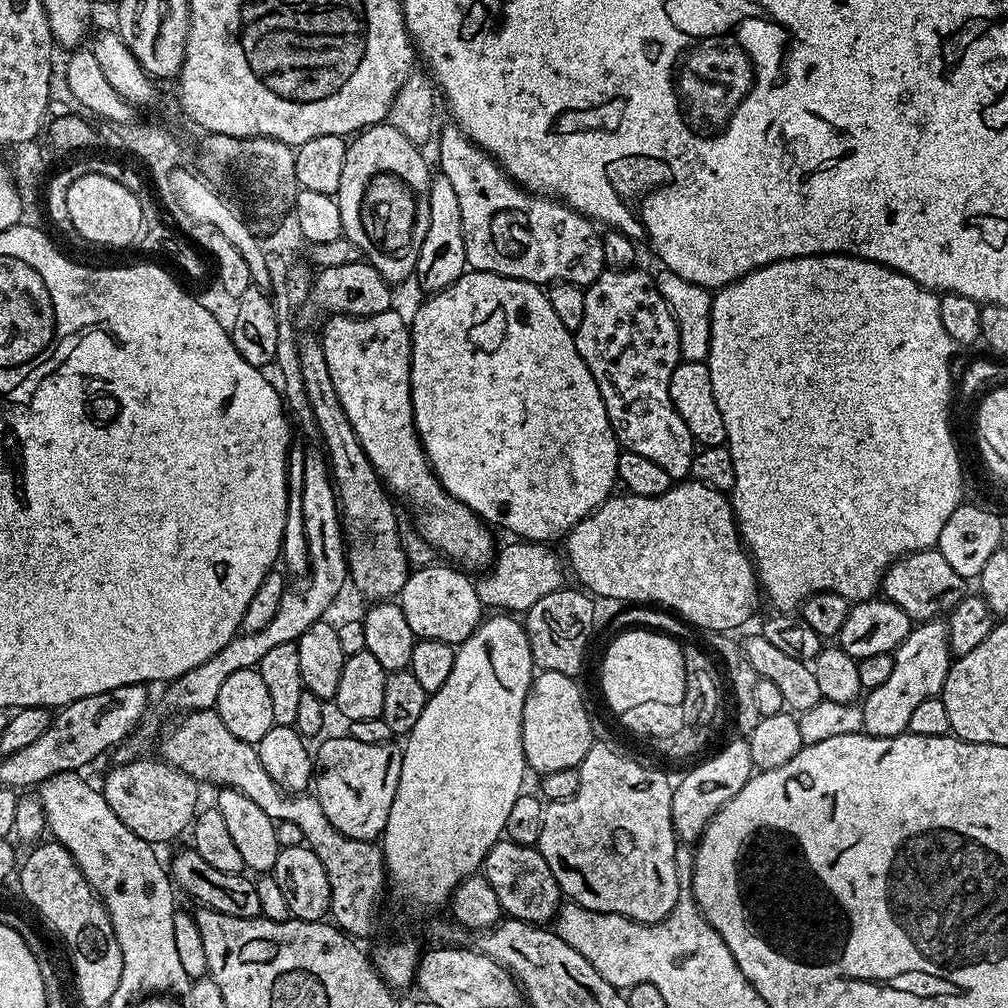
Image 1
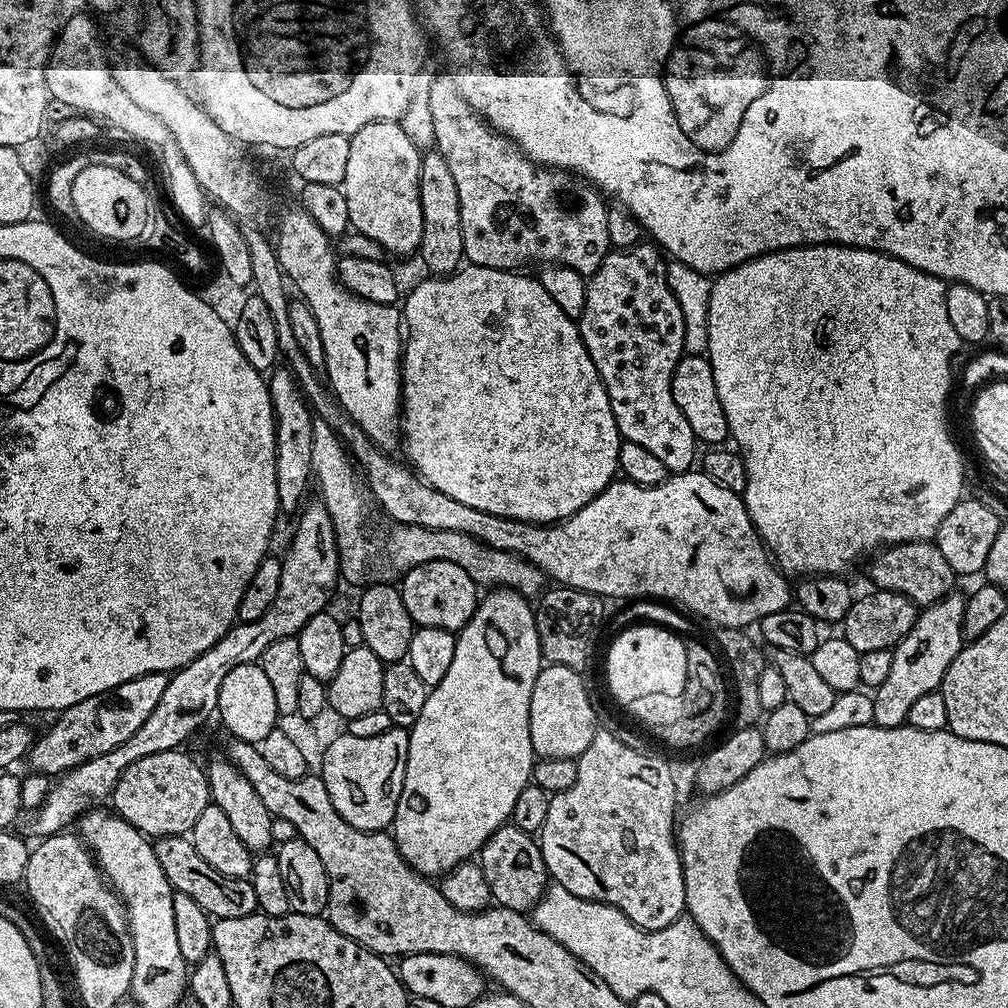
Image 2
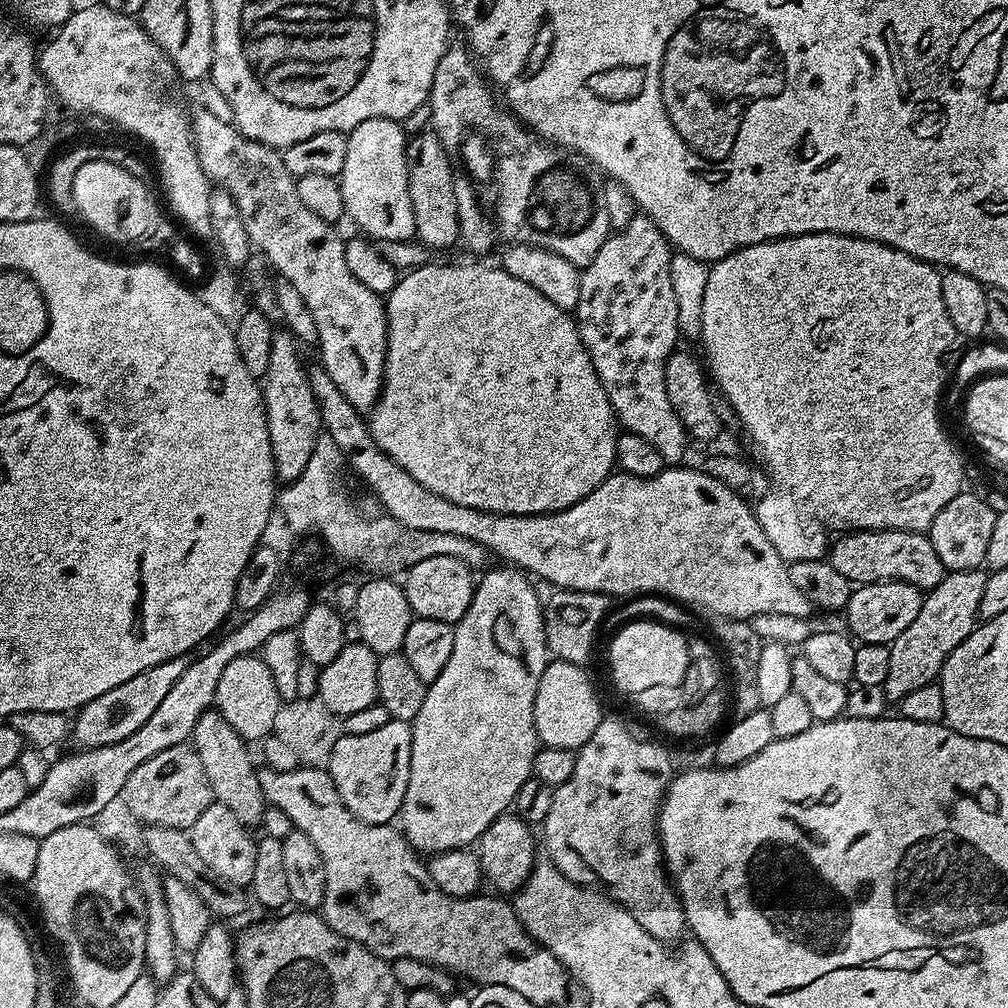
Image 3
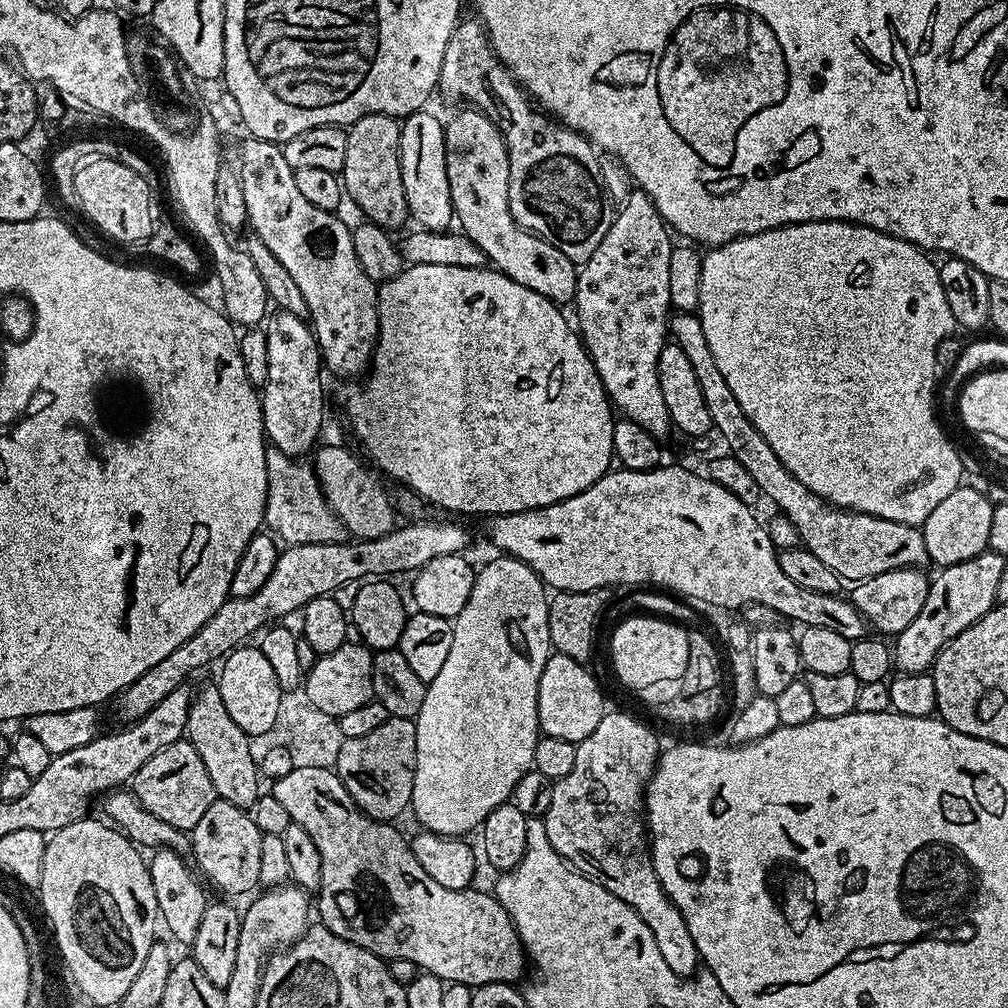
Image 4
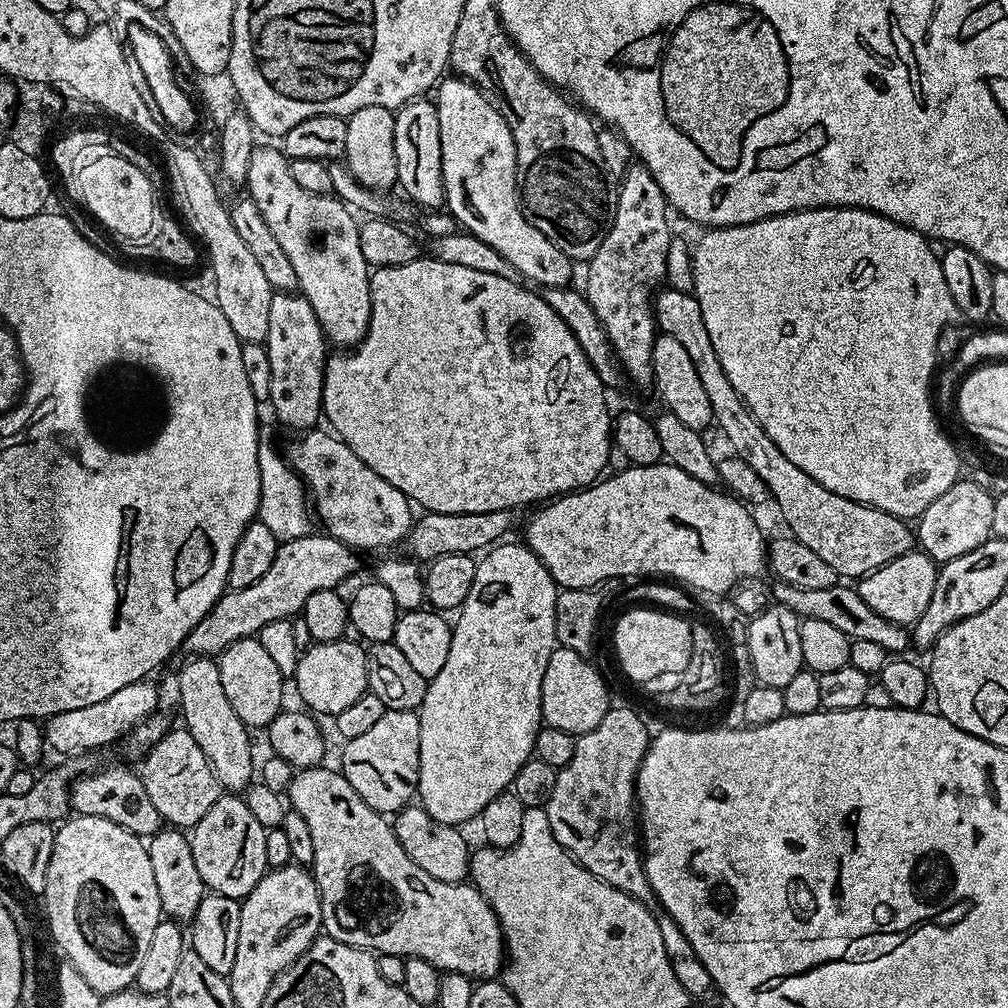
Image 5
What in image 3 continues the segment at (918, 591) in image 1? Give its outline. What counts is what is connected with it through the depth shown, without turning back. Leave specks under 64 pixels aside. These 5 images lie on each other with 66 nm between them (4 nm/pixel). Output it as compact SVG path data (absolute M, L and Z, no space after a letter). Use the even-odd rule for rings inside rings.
M848 530L837 535L830 544L830 563L838 574L842 574L853 585L876 584L879 580L901 580L921 590L937 588L944 581L946 570L942 558L922 532L906 530L882 530L865 532Z

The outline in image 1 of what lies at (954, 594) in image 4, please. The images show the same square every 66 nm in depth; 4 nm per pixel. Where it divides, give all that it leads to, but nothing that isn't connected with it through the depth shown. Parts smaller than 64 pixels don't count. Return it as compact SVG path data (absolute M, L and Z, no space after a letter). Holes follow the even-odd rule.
M940 620L917 623L894 653L894 671L890 673L890 678L886 678L882 686L871 689L863 697L864 731L878 738L890 738L907 732L915 708L921 702L926 702L926 698L934 698L943 693L946 674L953 659L952 650L948 647L947 623Z

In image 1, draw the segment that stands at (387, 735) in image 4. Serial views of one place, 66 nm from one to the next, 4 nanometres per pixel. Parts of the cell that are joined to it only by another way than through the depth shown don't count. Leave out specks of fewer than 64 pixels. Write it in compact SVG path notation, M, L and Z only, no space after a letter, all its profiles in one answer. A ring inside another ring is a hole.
M350 735L324 738L319 744L320 749L314 752L314 795L334 830L351 840L375 841L383 837L390 806L394 806L398 778L402 774L404 754L401 745L389 742L369 746Z

